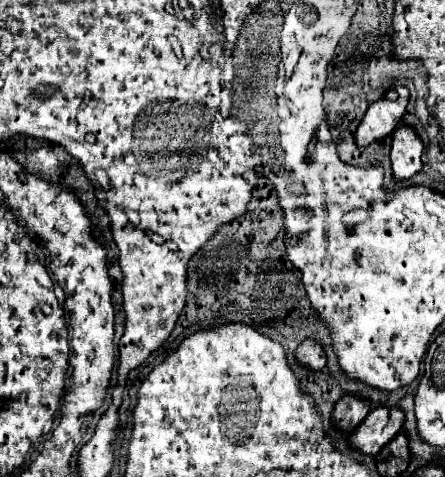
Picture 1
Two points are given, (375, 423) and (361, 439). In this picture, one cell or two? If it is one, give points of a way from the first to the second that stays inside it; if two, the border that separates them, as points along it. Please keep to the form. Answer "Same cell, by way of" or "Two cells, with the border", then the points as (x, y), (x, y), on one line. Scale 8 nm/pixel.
Same cell, by way of (374, 436)

